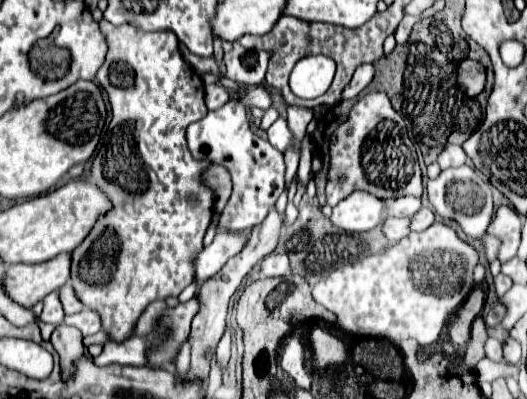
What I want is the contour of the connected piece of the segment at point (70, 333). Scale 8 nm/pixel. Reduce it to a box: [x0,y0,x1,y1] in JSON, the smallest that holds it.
[52,323,84,377]

